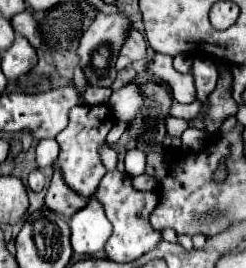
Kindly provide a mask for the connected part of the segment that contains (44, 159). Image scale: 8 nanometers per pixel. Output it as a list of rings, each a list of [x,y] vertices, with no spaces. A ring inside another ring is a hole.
[[[55,138],[39,140],[39,144],[37,144],[37,164],[39,164],[39,168],[47,168],[51,164],[51,160],[55,160],[57,154],[59,154],[59,144],[55,142]]]

